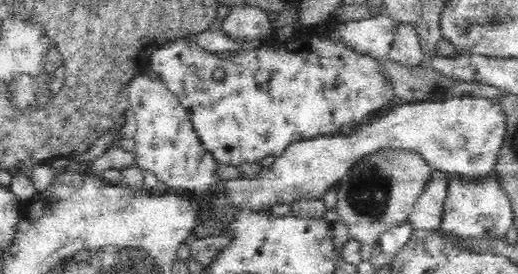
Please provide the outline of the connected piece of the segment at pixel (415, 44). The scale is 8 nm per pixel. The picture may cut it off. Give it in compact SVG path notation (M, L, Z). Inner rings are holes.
M401 23L401 26L398 27L398 34L398 40L394 43L393 49L386 58L405 67L423 65L426 57L416 30L411 28L409 24Z

